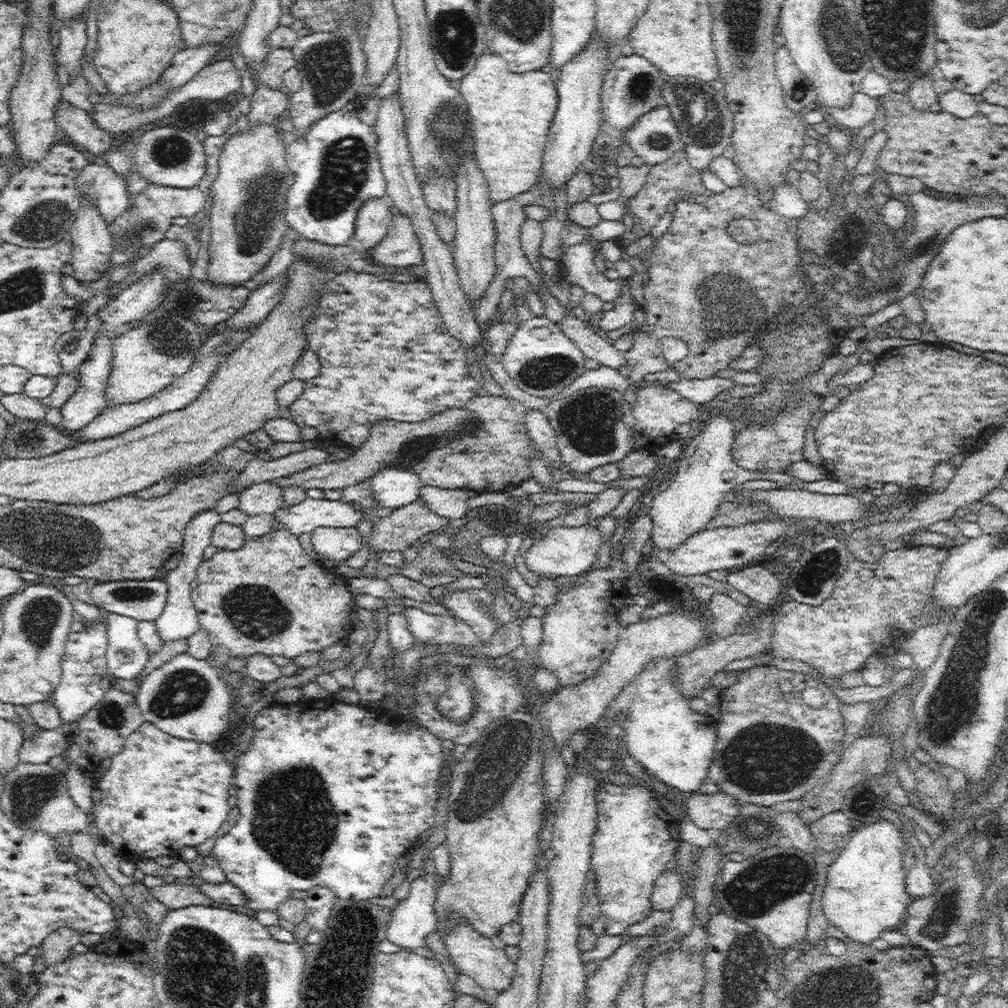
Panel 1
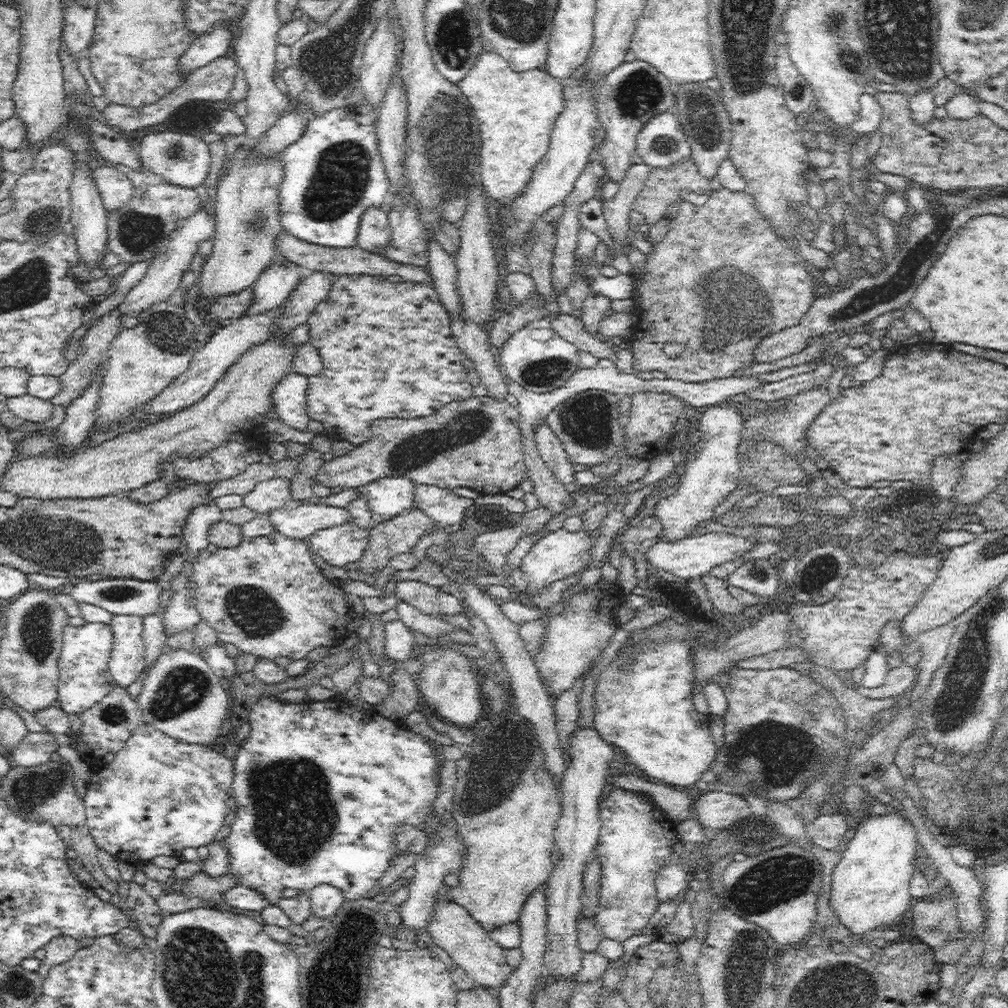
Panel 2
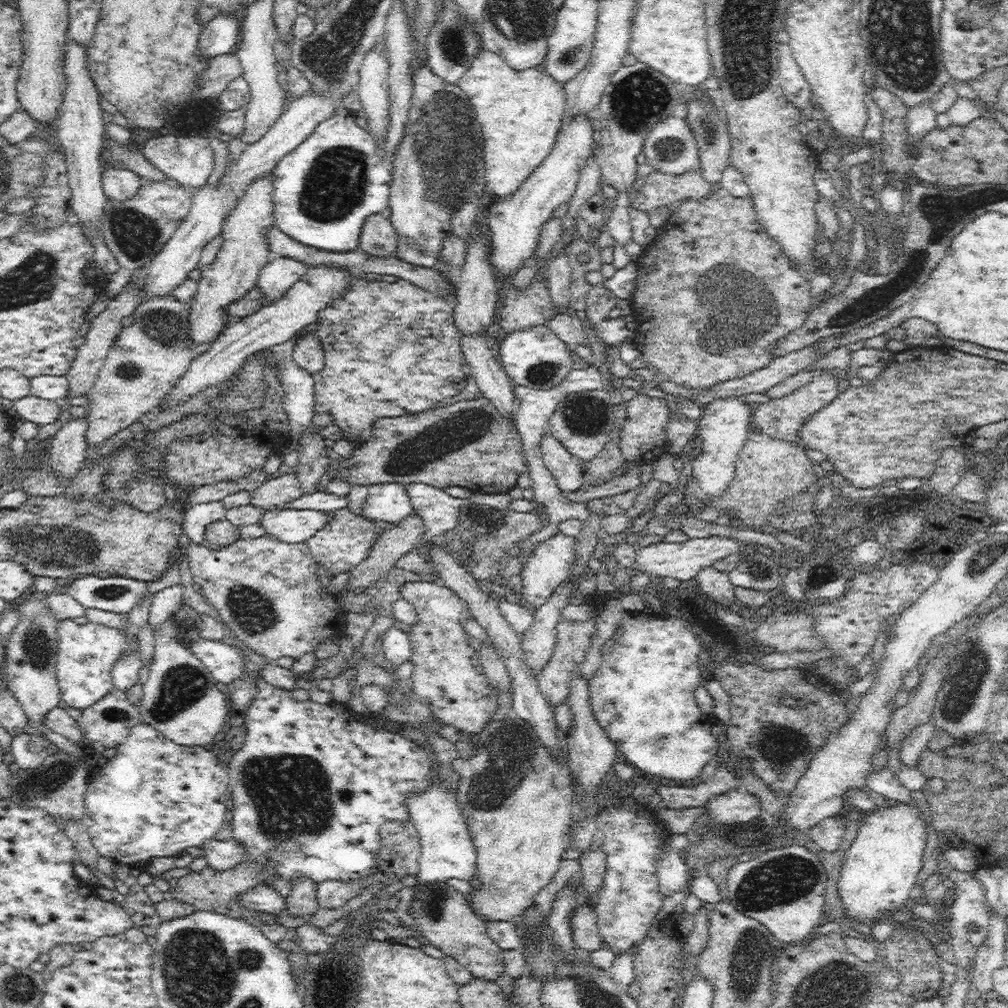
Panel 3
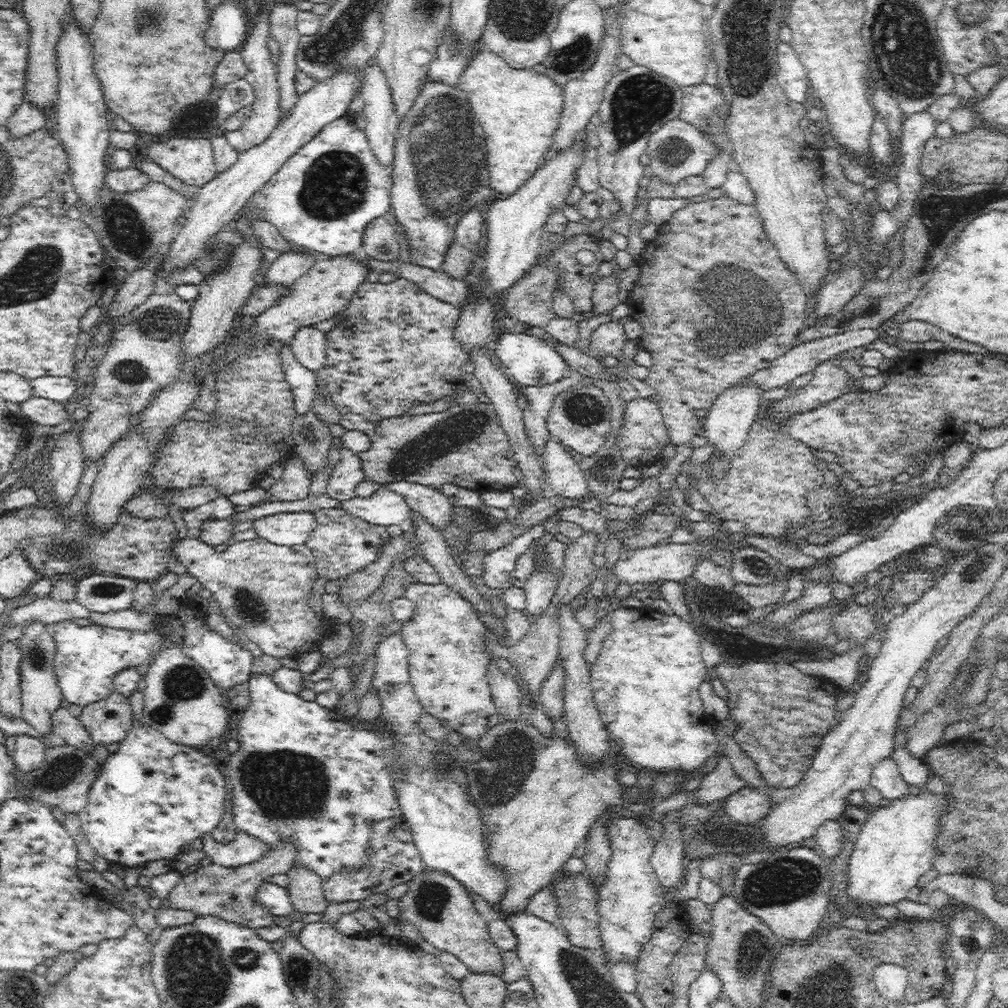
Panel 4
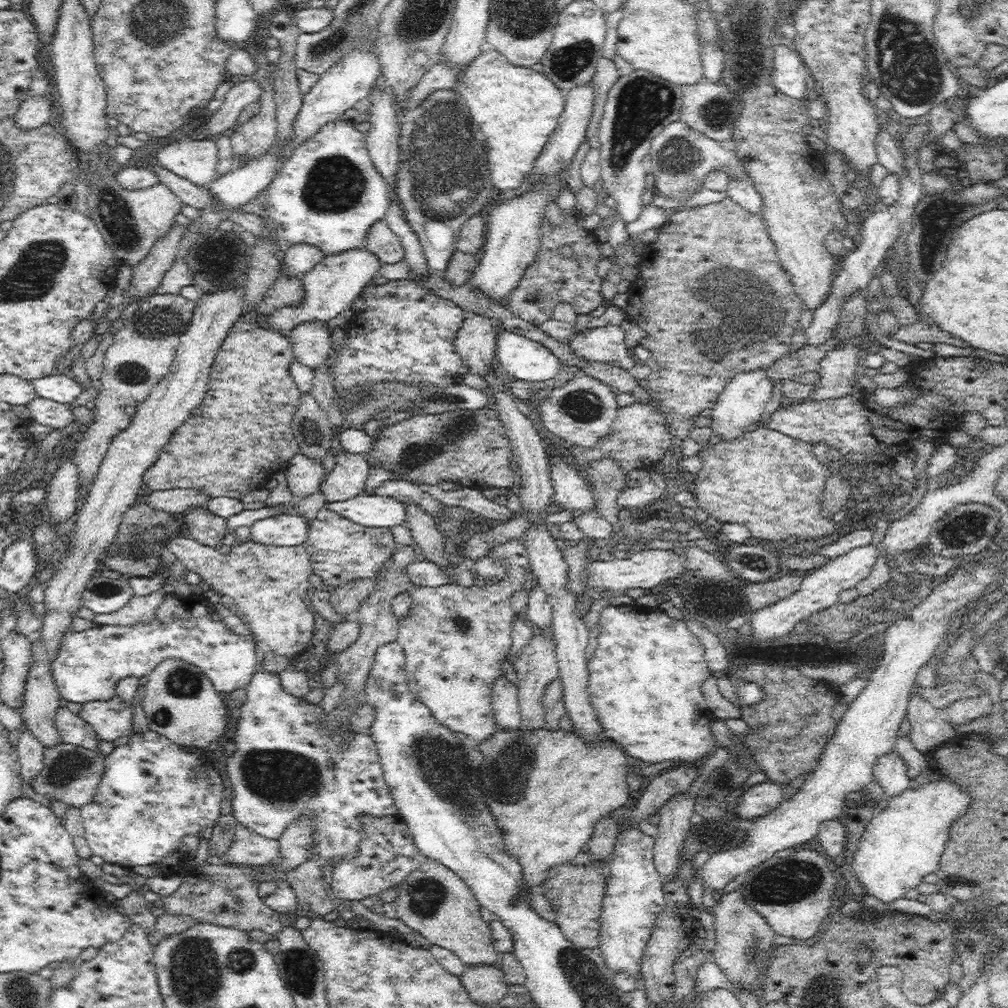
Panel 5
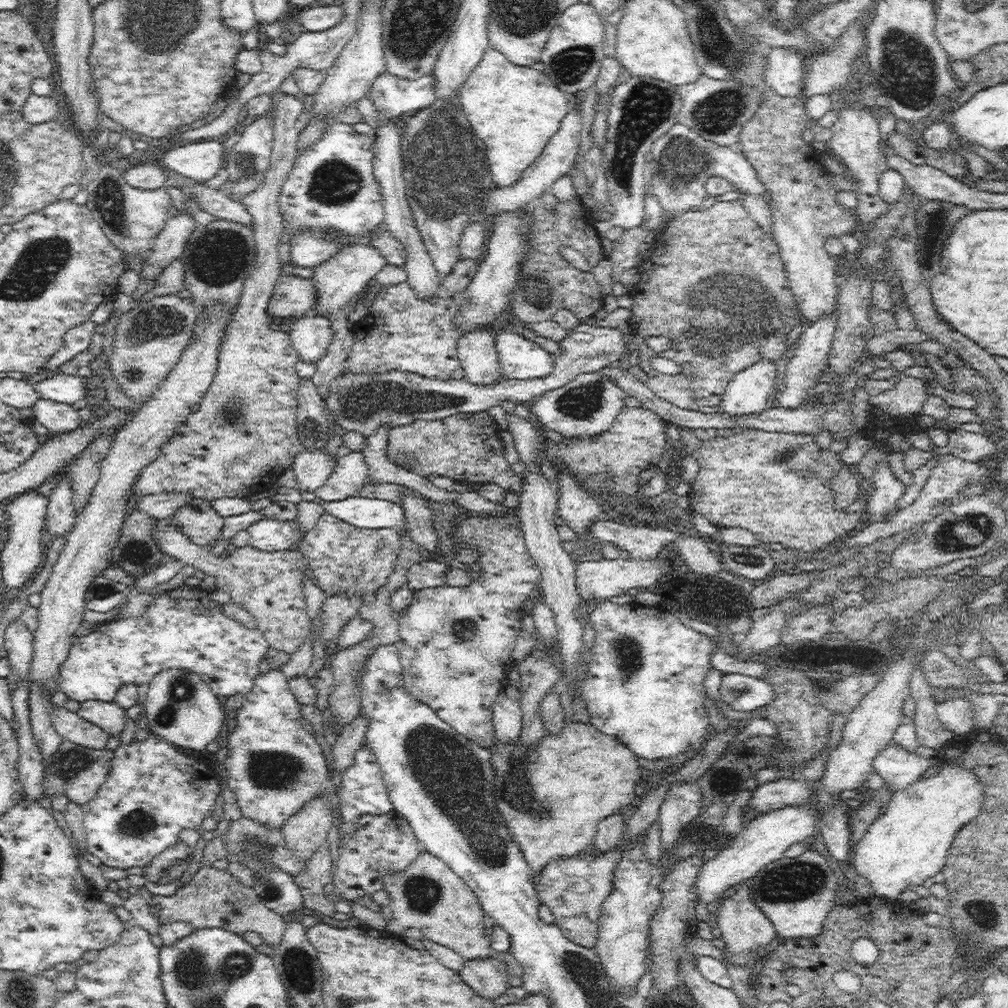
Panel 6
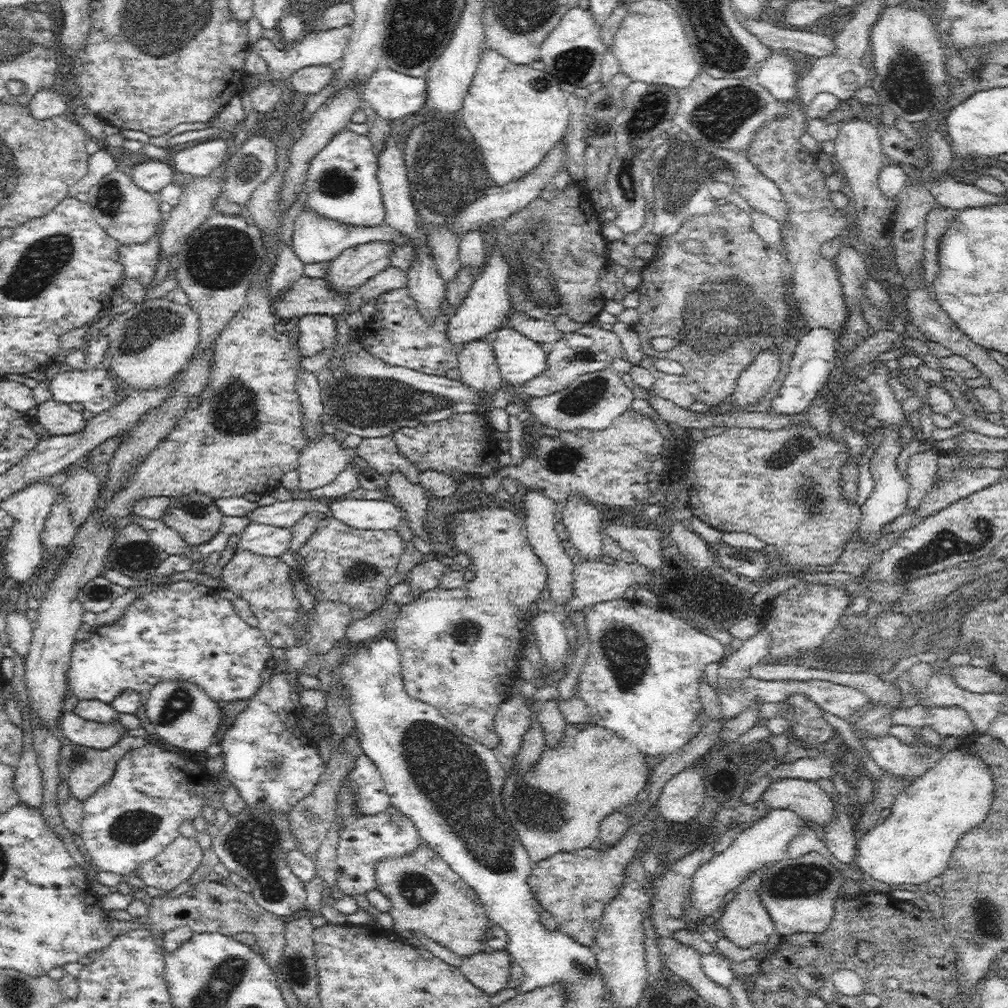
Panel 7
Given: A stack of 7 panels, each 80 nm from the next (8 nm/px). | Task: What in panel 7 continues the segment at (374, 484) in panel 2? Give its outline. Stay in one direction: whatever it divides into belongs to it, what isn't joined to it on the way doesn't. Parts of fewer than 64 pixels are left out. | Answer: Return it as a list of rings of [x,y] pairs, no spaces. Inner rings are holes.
[[[336,499],[328,502],[329,515],[356,529],[396,529],[403,511],[396,503],[382,500]]]

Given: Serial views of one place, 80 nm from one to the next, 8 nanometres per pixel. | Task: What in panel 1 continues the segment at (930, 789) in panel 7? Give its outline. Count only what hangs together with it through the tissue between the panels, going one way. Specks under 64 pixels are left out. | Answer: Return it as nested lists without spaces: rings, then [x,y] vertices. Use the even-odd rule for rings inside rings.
[[[883,818],[855,827],[847,837],[845,847],[837,852],[835,861],[827,868],[826,886],[820,902],[829,924],[836,925],[843,938],[869,945],[888,927],[902,925],[907,914],[906,908],[913,901],[905,887],[907,872],[902,865],[902,854],[909,852],[907,835],[900,833],[890,820]]]

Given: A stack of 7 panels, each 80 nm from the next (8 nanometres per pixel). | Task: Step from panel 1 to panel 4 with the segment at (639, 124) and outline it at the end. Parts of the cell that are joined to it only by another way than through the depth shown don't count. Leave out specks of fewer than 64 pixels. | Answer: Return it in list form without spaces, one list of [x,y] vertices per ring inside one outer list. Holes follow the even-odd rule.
[[[678,117],[652,133],[646,146],[644,160],[660,181],[676,185],[690,175],[702,175],[708,160],[716,154],[718,147],[708,137],[704,137],[700,129]]]

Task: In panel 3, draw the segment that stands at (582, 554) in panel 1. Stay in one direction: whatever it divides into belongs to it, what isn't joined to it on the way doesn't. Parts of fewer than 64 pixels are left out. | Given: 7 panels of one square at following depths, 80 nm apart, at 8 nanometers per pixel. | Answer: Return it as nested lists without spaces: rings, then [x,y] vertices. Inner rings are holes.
[[[557,530],[549,540],[536,545],[532,555],[521,570],[522,596],[524,604],[529,608],[536,609],[543,606],[555,592],[555,589],[567,579],[572,562],[574,562],[574,556],[576,556],[576,544],[578,544],[578,538],[566,536]]]

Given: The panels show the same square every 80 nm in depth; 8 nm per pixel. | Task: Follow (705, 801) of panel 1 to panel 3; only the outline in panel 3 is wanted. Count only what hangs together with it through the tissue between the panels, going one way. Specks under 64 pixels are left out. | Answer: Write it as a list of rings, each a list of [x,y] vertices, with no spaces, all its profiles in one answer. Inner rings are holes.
[[[738,789],[712,796],[704,808],[708,810],[706,815],[725,825],[750,822],[761,817],[760,801],[750,793],[740,792]]]

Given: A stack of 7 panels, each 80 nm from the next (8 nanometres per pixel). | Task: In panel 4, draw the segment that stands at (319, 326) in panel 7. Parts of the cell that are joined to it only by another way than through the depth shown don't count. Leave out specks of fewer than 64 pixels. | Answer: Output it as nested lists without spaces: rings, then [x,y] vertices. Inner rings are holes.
[[[302,326],[288,344],[295,359],[308,370],[316,372],[326,362],[326,334],[313,326]]]

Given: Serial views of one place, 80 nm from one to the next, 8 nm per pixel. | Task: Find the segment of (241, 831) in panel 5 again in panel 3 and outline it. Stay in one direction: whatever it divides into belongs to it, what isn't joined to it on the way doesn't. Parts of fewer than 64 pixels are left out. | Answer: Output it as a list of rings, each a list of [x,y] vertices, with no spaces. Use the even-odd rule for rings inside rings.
[[[208,839],[201,846],[204,851],[208,867],[215,871],[223,871],[244,862],[246,850],[244,843],[236,839],[217,840]]]

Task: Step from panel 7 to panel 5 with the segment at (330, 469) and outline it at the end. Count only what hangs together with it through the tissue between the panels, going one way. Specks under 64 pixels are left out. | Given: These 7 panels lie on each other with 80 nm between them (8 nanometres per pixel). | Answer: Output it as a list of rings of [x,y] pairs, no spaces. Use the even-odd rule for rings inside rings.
[[[302,452],[289,460],[286,470],[287,487],[296,501],[314,494],[325,478],[322,461],[310,459]]]

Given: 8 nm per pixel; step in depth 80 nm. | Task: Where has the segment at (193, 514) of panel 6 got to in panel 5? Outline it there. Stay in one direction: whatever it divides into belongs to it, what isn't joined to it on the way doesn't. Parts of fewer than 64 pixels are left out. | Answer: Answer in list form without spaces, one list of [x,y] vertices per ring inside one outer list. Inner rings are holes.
[[[206,506],[192,507],[184,512],[185,519],[182,521],[186,526],[185,533],[192,539],[208,547],[217,547],[217,544],[229,534],[228,522],[218,516]]]

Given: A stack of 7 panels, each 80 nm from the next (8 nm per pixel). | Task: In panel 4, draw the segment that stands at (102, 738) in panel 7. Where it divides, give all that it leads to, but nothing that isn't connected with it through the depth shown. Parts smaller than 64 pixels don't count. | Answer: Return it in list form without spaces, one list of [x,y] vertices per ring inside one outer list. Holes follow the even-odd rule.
[[[66,706],[58,708],[52,714],[53,738],[66,745],[72,745],[90,753],[94,748],[94,741],[79,717],[74,717]]]

